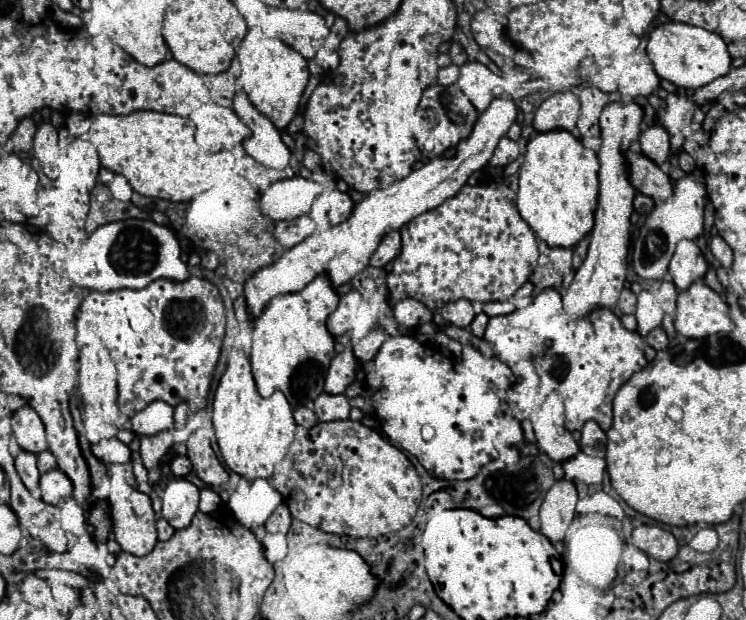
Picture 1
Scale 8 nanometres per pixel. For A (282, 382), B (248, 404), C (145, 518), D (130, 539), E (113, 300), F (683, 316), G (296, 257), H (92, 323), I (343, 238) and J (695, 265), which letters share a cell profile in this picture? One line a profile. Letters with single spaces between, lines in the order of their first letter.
A
B
C D
E H
F
G I
J

